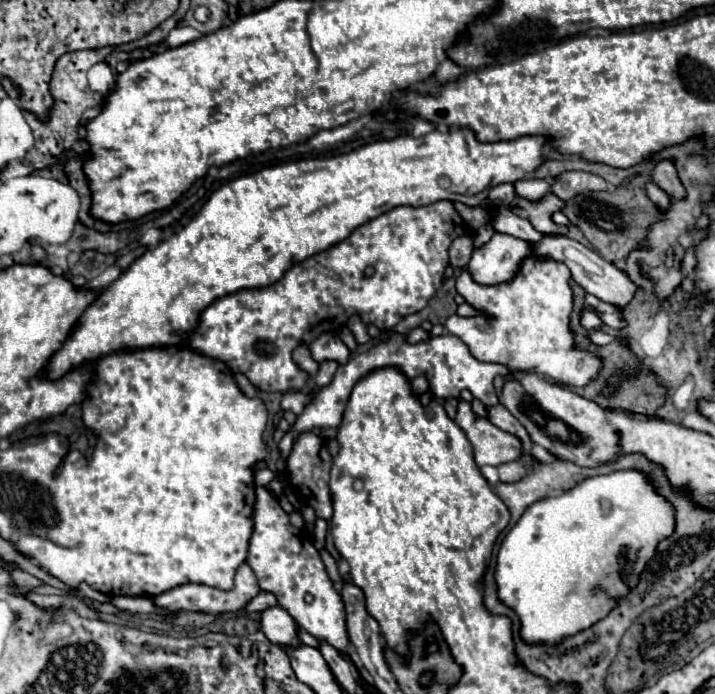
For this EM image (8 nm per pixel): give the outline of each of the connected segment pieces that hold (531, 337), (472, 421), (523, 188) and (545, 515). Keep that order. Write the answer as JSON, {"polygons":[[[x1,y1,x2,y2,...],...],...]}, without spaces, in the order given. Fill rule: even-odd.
{"polygons":[[[527,257,525,263,521,265,517,277,511,283,501,283,501,285,479,285,473,281,471,273,463,269,457,275,457,291,465,297,467,303,471,303,475,309,483,309,489,313,487,317,453,317,451,321,445,323,447,331,461,339,471,355,479,361,491,361,491,363,501,363,507,365,513,371,537,371,543,377,551,377,557,383,565,385,577,385,583,387,587,385,599,371,601,361,591,355,589,351,577,351,573,349,573,337,569,333,569,313,571,313,571,287,569,287,569,269,563,263,553,263,549,259,537,259,537,257]],[[459,399,455,423,465,431,467,439,473,445,475,463,483,465,503,465,521,457,521,441,495,427,487,417,477,417,471,409,471,403]],[[527,177,527,179,521,179,515,183,515,191,519,197,525,197,525,199,541,199,545,193,549,193,549,183,545,179,535,179,535,177]],[[625,469,625,471,615,471,615,473,607,473,607,475,595,475,595,477,589,477,589,479,583,479,581,483,577,483,573,489,567,489,555,497,545,497,545,499,539,499,535,501,531,507,525,509,525,513,521,515,521,519,509,529,509,533,503,537,503,547,499,549,499,555,497,555,497,567,495,567,495,581,497,581,497,597,503,605,507,605,509,609,513,609,521,621,521,629,519,629,519,635,525,643,545,643,545,645,559,645,563,639,567,637,573,637,575,633,579,631,585,631,589,627,593,627,599,620,605,618,609,612,617,605,617,601,629,593,631,587,635,587,639,575,645,569,648,561,653,559,655,551,657,551,657,545,661,541,665,541,669,535,673,535,677,523,675,523,675,507,671,501,667,501,659,491,657,487,653,487,653,483,649,481,649,477,641,471,635,471,635,469],[621,547,633,547,633,555,625,553,619,557,619,563,617,563,617,551,621,551],[621,575,625,577,625,583,629,585,626,588,615,588,613,590,612,584,617,583,615,587,621,587]]]}

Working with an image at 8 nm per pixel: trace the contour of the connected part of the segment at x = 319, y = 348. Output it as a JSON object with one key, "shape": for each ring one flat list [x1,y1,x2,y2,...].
{"shape":[[323,333,319,335,311,345,311,357,321,363,321,361,327,361,327,359,333,359,337,363,347,363,349,359,349,349,345,347,345,343,335,335,335,333]]}

